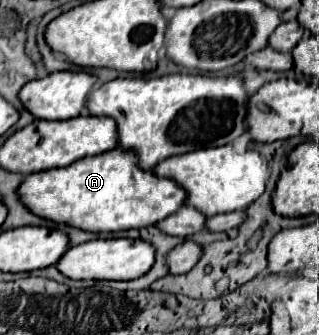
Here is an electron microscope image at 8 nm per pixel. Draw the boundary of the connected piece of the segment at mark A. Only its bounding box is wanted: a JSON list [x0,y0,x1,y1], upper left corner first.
[19,147,185,233]

